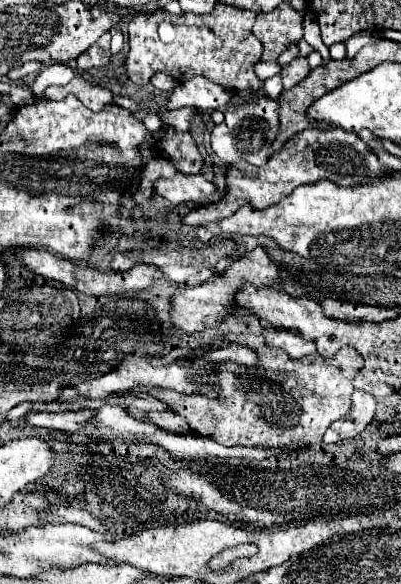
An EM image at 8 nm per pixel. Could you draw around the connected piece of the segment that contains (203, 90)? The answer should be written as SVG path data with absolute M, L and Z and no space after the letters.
M193 77L189 81L181 81L167 103L167 107L161 107L159 113L181 109L181 107L194 107L200 111L205 108L212 110L223 109L223 101L231 101L233 91L229 87L223 87L207 77Z

